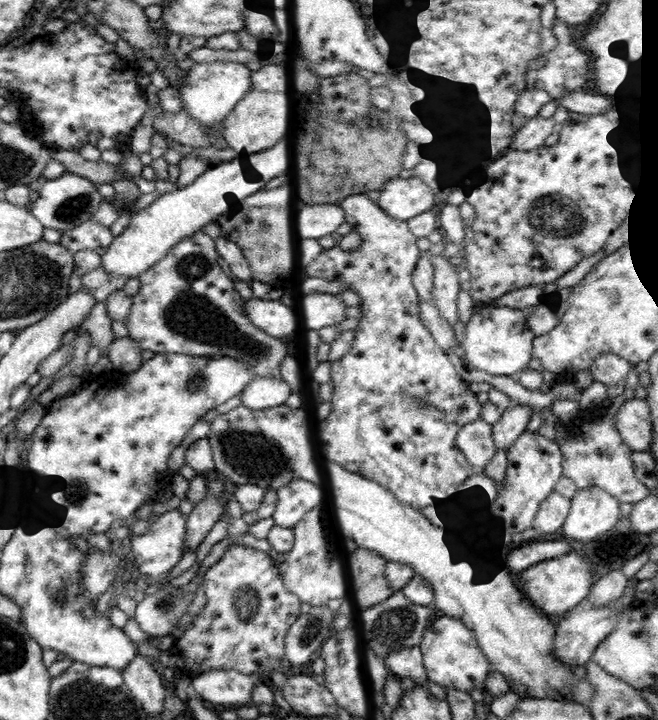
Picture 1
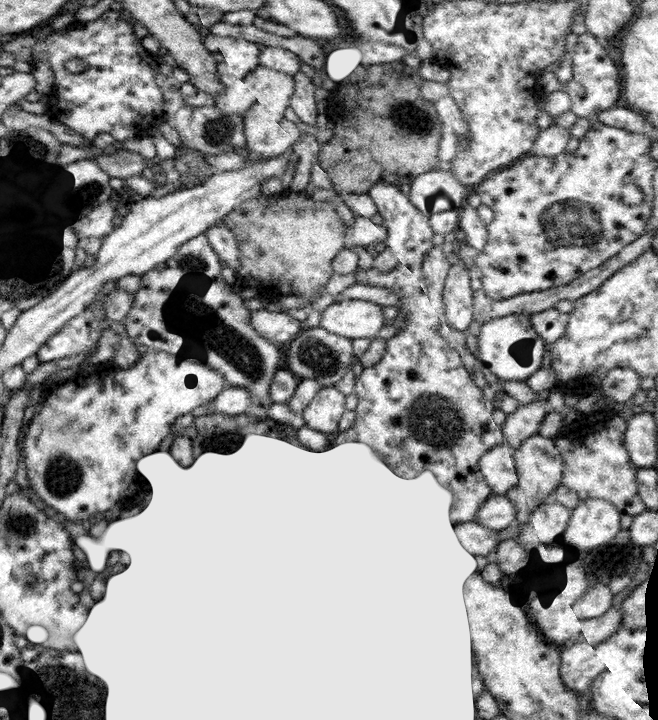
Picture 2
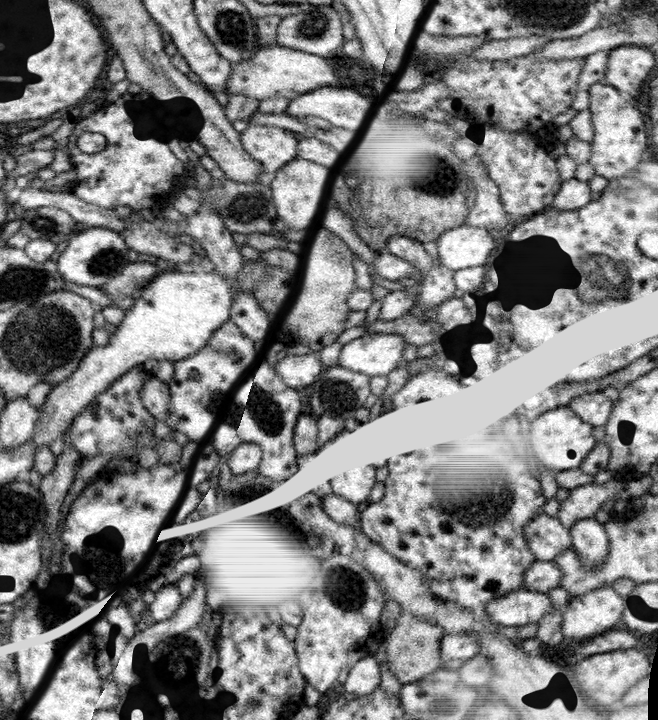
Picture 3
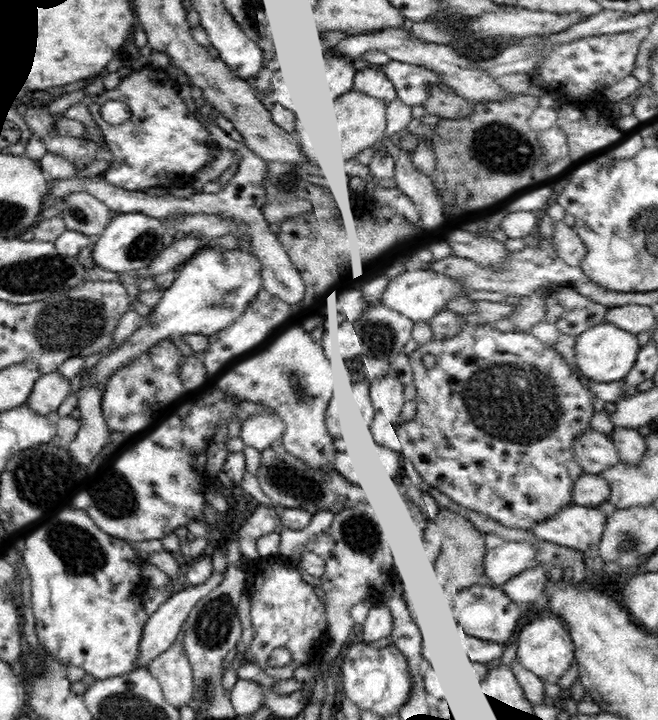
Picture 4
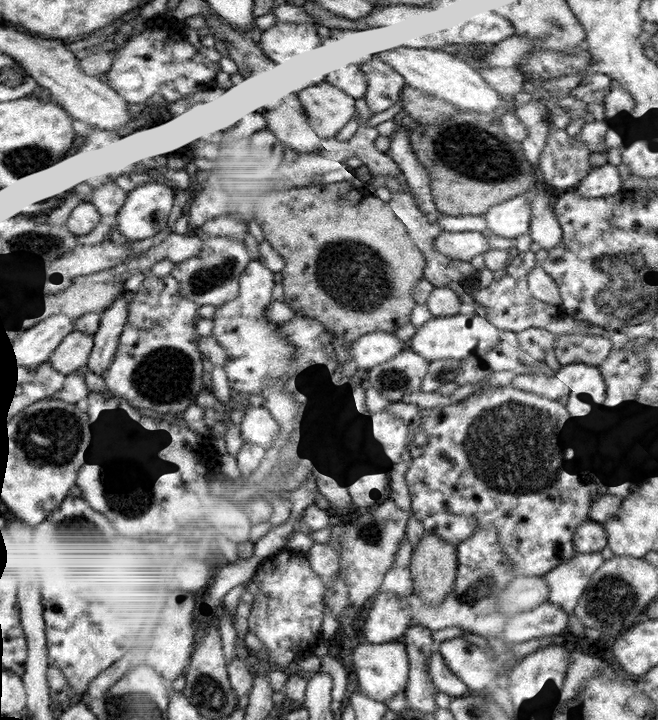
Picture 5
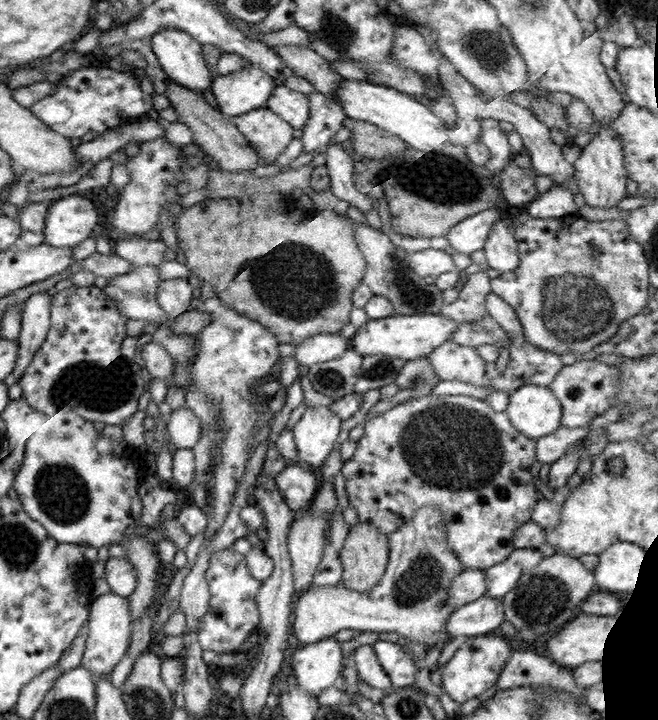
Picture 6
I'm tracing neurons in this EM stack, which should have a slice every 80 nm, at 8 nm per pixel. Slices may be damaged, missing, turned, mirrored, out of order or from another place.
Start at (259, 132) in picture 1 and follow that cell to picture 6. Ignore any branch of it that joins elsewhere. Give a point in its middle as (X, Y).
(267, 134)

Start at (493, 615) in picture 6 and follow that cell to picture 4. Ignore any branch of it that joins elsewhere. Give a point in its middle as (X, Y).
(525, 587)

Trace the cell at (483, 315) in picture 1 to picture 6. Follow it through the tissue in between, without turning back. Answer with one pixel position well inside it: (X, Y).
(532, 410)

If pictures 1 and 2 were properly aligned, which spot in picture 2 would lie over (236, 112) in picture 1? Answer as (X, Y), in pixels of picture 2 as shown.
(252, 116)

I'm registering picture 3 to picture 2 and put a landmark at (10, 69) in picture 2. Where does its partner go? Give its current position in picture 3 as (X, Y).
(23, 151)

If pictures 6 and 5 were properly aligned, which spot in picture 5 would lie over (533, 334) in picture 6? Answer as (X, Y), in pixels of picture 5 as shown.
(581, 316)

